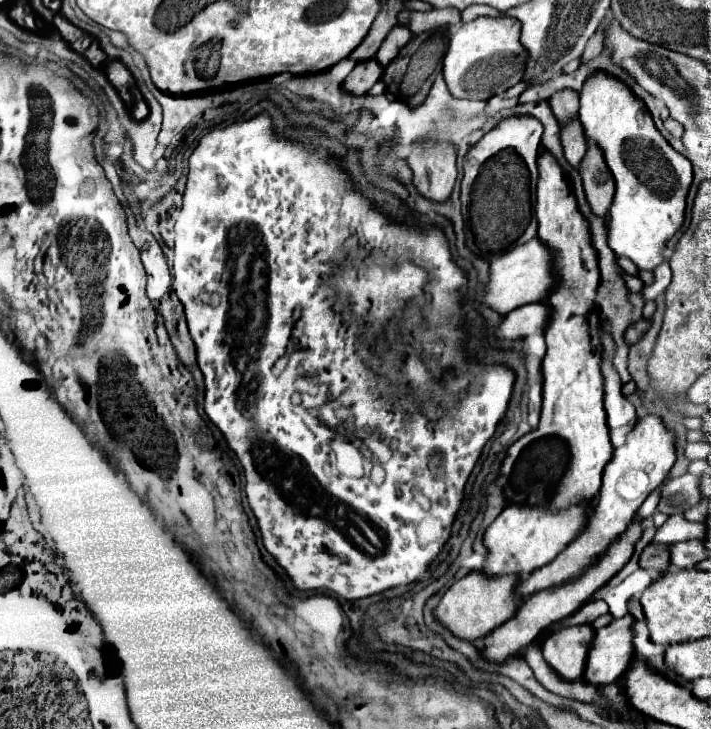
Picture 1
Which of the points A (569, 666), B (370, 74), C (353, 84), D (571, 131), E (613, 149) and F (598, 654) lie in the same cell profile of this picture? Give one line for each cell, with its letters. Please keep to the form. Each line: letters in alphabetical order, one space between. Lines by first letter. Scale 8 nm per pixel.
A
B C
D
E
F

